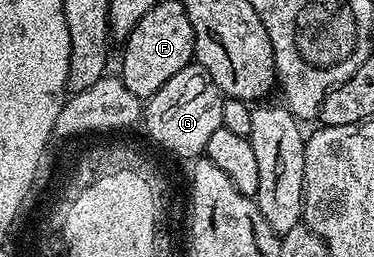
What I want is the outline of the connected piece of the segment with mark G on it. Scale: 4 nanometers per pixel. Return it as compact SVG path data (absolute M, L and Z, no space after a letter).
M190 62L179 74L171 74L155 95L149 97L143 108L145 132L162 151L173 149L175 158L200 157L211 134L222 127L226 99L225 93L215 86L211 74L207 74L201 64Z

